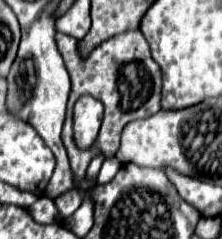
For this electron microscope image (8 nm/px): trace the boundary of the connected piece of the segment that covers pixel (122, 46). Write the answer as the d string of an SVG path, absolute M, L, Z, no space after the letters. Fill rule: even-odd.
M139 31L119 33L119 35L103 41L95 49L91 49L91 53L87 57L83 57L79 53L79 41L75 37L59 33L59 53L63 55L65 67L71 77L71 95L69 95L69 103L67 103L67 117L63 123L63 145L67 149L71 171L75 175L75 187L81 189L81 179L85 177L85 171L87 171L87 165L91 163L91 159L97 155L105 155L107 159L113 157L119 147L121 129L129 121L155 115L161 109L161 71L159 71L159 65L151 59L149 45ZM83 95L91 95L105 105L105 117L103 117L103 125L99 131L99 139L87 151L79 151L75 147L73 131L71 131L73 105Z

